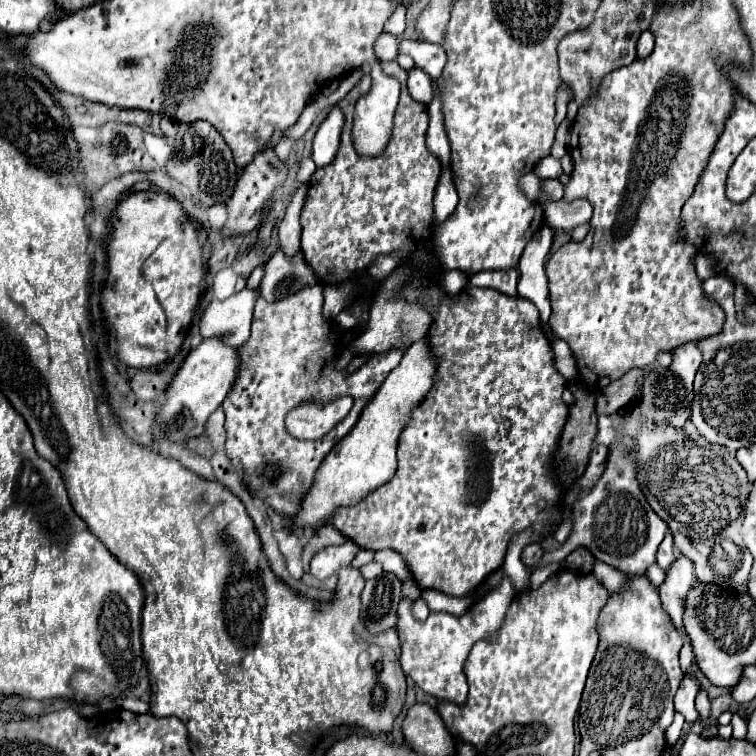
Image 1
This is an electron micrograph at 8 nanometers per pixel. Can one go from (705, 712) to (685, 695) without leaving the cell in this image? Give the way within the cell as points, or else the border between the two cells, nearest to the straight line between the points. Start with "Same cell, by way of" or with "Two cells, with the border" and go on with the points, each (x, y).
Two cells, with the border (699, 719), (699, 713), (697, 712), (695, 706), (695, 698), (698, 694), (698, 691), (701, 689)

